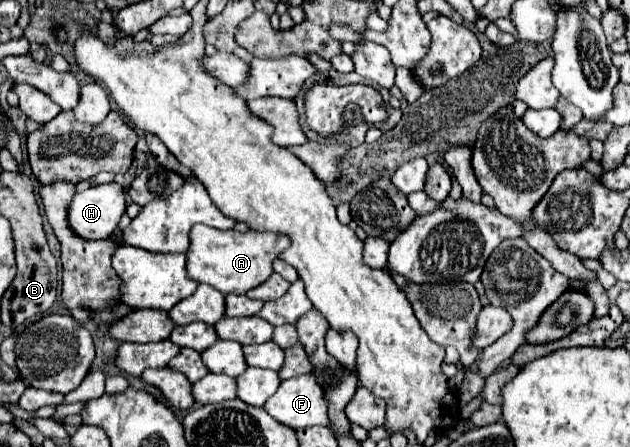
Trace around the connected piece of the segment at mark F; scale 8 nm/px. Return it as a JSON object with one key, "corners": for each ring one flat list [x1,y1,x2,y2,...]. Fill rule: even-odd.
{"corners":[[310,373,282,381,278,391,264,403,264,409,272,419,292,429,328,425,324,389]]}

